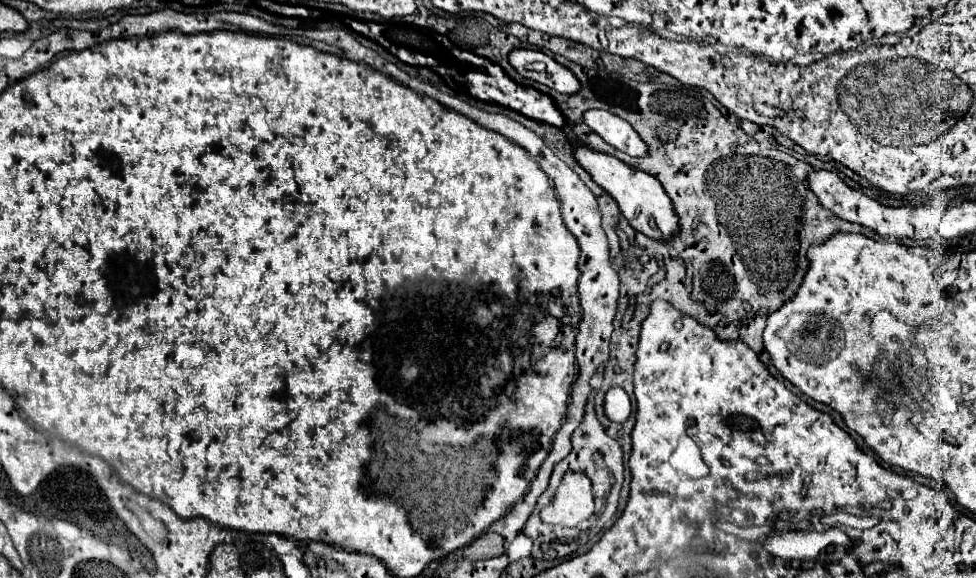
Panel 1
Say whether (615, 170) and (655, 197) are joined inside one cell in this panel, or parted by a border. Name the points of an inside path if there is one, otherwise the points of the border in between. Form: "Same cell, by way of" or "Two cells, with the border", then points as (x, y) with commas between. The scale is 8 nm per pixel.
Same cell, by way of (632, 190)

